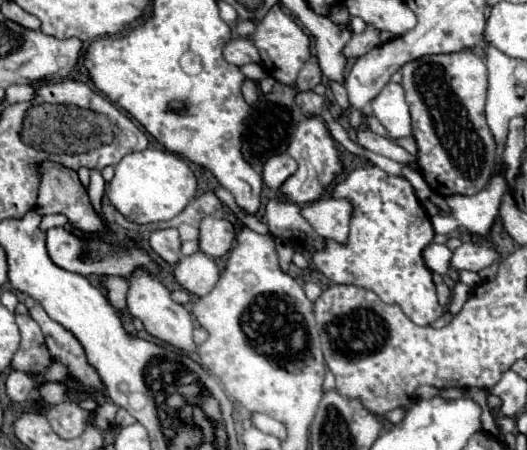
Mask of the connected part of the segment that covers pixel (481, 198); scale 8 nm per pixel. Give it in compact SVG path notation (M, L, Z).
M496 174L490 178L488 186L474 196L450 196L446 202L450 214L436 214L432 226L436 234L450 234L458 226L464 226L468 232L486 236L494 218L498 216L498 204L508 192L504 176Z

